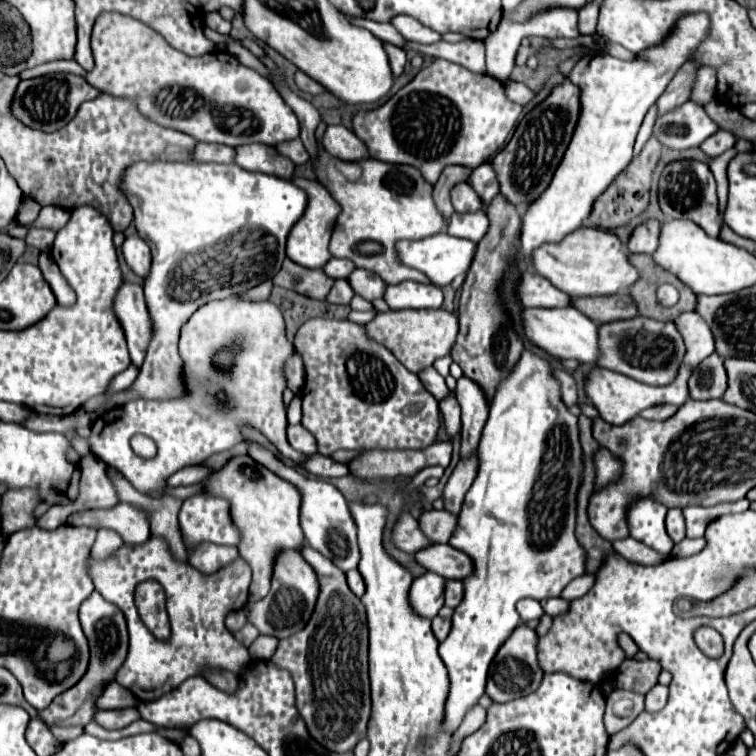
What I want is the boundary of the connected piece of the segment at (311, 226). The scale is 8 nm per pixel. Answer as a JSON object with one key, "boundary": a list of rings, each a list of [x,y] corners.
{"boundary":[[[294,177],[292,181],[308,193],[308,207],[306,207],[306,215],[296,223],[296,227],[292,227],[292,235],[288,235],[288,257],[302,267],[322,269],[332,259],[332,253],[328,251],[328,243],[332,237],[332,227],[336,225],[336,219],[340,215],[340,205],[322,183],[298,179],[298,177]]]}

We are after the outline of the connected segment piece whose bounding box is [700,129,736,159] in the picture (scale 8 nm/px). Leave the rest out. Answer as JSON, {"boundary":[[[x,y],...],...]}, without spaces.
{"boundary":[[[720,129],[718,133],[714,133],[710,139],[706,139],[702,145],[700,145],[700,149],[708,155],[708,157],[718,157],[718,155],[722,155],[724,151],[728,151],[728,149],[732,149],[734,147],[734,143],[736,143],[736,135],[732,135],[730,131],[724,131],[724,129]]]}

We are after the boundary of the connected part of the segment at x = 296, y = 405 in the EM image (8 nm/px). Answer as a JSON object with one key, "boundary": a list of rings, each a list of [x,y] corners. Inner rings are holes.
{"boundary":[[[296,395],[292,399],[292,403],[288,405],[288,423],[300,423],[302,419],[302,409],[300,409],[300,395]]]}

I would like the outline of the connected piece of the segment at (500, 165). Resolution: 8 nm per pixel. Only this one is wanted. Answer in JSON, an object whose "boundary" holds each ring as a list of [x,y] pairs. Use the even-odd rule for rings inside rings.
{"boundary":[[[564,79],[560,85],[554,85],[550,95],[536,105],[524,119],[518,123],[510,143],[492,159],[496,167],[500,193],[506,195],[510,203],[514,203],[520,211],[526,209],[532,199],[536,199],[544,187],[548,187],[580,117],[580,87],[570,79]]]}

